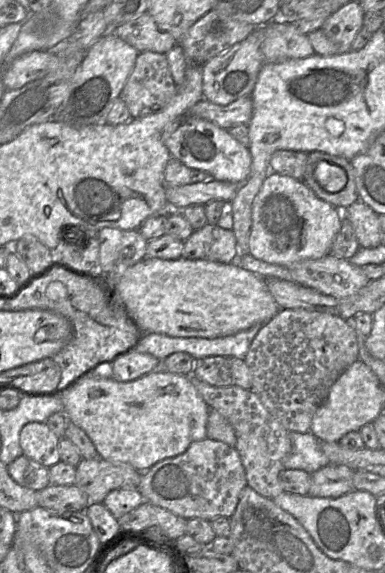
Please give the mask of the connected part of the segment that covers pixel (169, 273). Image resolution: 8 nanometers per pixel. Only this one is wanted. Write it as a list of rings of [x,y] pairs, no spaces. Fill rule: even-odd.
[[[184,257],[170,260],[160,258],[143,258],[137,263],[127,267],[122,273],[108,275],[110,278],[110,285],[112,287],[111,293],[114,294],[114,299],[122,303],[129,317],[135,322],[142,333],[161,333],[174,337],[225,337],[247,330],[257,324],[266,324],[282,309],[270,293],[266,279],[256,273],[242,268],[238,265],[238,263],[225,264],[204,259],[186,259]]]

